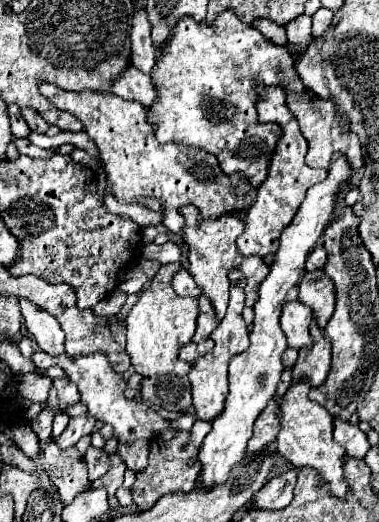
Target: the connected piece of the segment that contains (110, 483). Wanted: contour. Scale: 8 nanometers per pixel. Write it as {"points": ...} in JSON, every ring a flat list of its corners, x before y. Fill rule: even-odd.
{"points":[[113,454,113,466,111,466,111,470,105,476,101,476,99,480,95,480,93,486,105,486,107,492,109,492,109,496,115,494,115,490,123,484,123,472,125,472,125,468,127,466,121,462,119,454]]}

